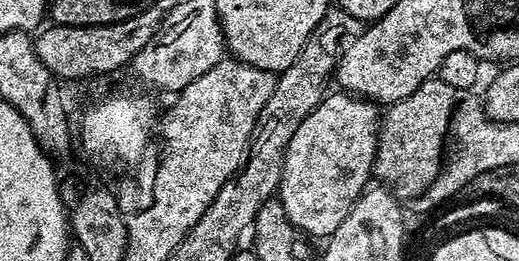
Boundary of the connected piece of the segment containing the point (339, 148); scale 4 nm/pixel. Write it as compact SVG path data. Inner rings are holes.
M351 93L339 94L325 94L324 100L317 105L314 113L310 113L310 117L306 117L306 121L302 121L298 129L294 129L294 137L290 137L290 145L284 150L278 198L288 220L308 237L332 235L334 229L338 229L338 225L346 221L350 209L369 186L368 178L373 178L374 164L378 158L381 116L378 111L376 113L377 104Z

